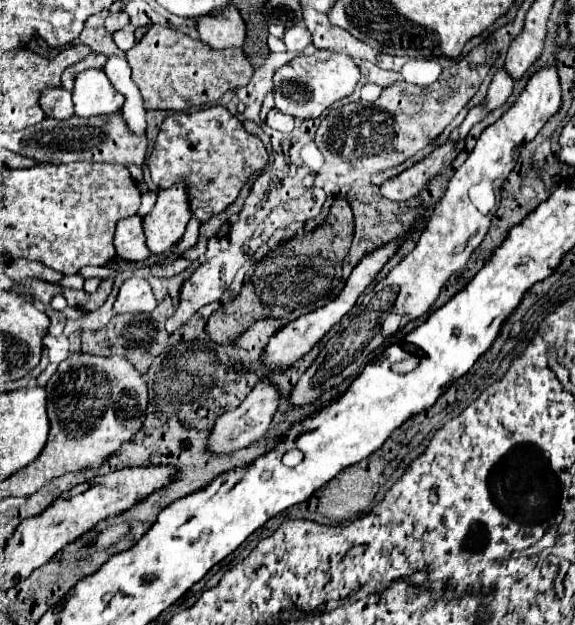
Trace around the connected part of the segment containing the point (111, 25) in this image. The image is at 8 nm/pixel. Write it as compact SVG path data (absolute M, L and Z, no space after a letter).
M123 11L111 13L111 15L107 15L107 19L105 19L105 29L107 29L109 33L115 33L115 31L123 29L127 23L129 23L129 15L127 15L127 13L123 13Z

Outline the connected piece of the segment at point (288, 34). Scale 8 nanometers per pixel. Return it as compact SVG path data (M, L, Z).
M295 25L295 27L291 27L291 29L285 31L283 42L287 45L289 51L301 53L307 45L311 45L311 35L309 35L309 31L305 27Z

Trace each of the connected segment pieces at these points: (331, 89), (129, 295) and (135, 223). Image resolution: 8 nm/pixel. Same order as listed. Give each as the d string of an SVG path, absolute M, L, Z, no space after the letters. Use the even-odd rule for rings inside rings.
M317 51L315 55L299 55L275 73L275 107L291 117L315 119L335 101L351 95L359 77L359 67L345 53Z
M127 279L117 295L115 313L151 313L157 307L151 285L145 279Z
M139 215L127 217L117 223L113 245L115 245L115 253L119 259L137 263L137 261L145 261L151 255L145 245L145 235L143 235L141 223L143 221Z

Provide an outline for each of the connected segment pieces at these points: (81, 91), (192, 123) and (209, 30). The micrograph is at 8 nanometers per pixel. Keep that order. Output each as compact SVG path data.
M87 69L75 79L73 103L79 117L101 117L117 113L123 107L125 97L111 85L105 71Z
M223 105L199 109L193 113L175 113L167 117L149 155L151 179L159 189L175 183L187 185L191 213L199 223L223 213L241 193L251 175L259 175L269 163L267 149L259 137L247 133L243 123Z
M233 5L221 9L217 15L207 15L199 19L197 31L201 41L205 41L213 49L241 47L247 33L243 19Z

